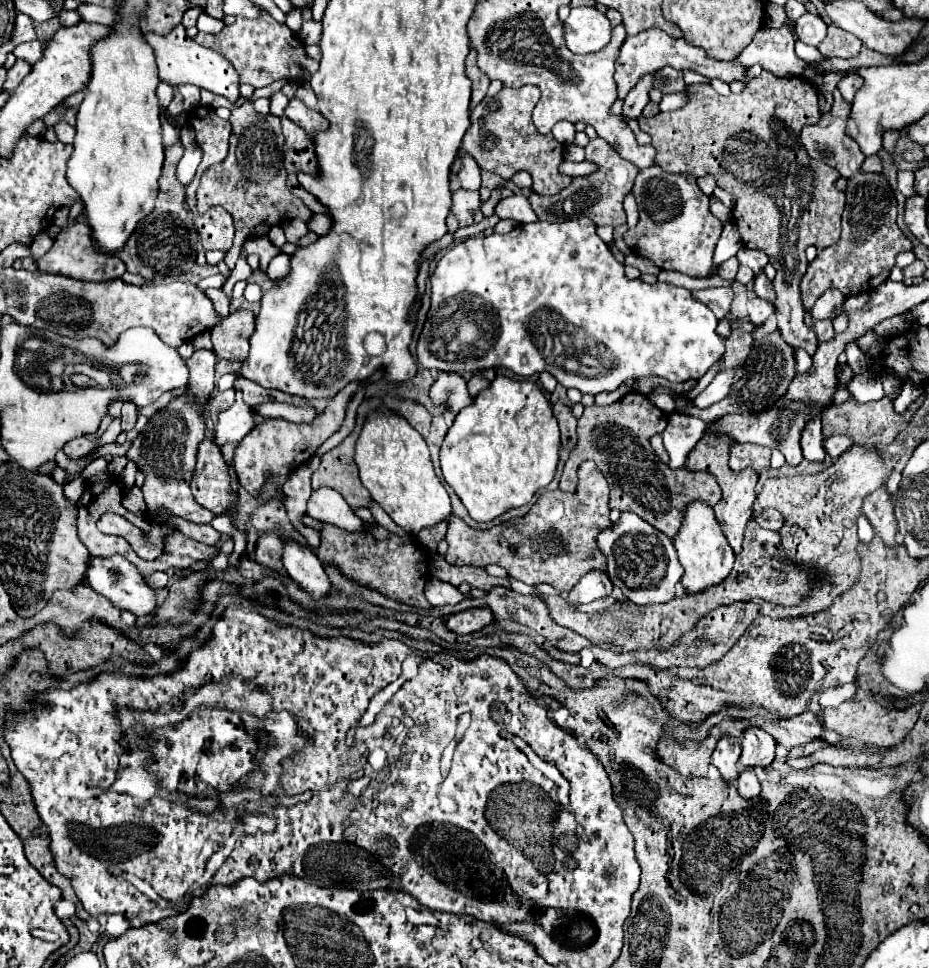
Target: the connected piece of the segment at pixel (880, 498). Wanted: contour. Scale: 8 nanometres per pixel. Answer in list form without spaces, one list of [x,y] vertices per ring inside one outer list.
[[[881,488],[863,500],[863,514],[885,546],[897,546],[897,520],[893,516],[893,500],[887,494],[887,488]]]

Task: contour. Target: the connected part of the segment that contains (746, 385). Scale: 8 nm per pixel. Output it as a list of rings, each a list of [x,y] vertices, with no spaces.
[[[771,332],[765,338],[753,342],[753,348],[747,356],[741,378],[737,378],[737,382],[733,384],[733,390],[729,392],[727,398],[713,404],[711,408],[697,410],[691,404],[691,400],[677,396],[677,408],[683,408],[687,414],[697,416],[701,420],[717,420],[725,414],[759,414],[761,410],[767,410],[769,406],[773,406],[777,402],[777,398],[783,398],[783,394],[787,394],[789,382],[795,378],[795,374],[797,374],[797,370],[795,370],[795,348],[787,346],[779,332]]]

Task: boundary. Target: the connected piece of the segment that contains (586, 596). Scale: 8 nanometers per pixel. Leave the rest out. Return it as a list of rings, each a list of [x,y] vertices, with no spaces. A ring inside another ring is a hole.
[[[589,572],[585,578],[581,578],[577,582],[577,586],[573,586],[573,590],[569,590],[569,594],[565,596],[565,602],[569,602],[569,606],[579,606],[579,604],[589,604],[593,600],[599,600],[603,596],[609,596],[613,590],[611,580],[605,572]]]

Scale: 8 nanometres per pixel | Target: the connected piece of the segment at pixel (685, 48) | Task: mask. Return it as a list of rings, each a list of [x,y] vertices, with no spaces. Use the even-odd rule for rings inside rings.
[[[653,28],[653,30],[643,30],[637,36],[627,36],[625,44],[621,46],[621,54],[617,60],[617,72],[615,72],[615,82],[617,82],[617,98],[625,98],[627,92],[637,84],[637,78],[643,78],[645,74],[671,66],[677,70],[695,70],[707,78],[719,78],[727,84],[743,80],[747,74],[747,68],[743,64],[739,64],[737,60],[717,60],[717,58],[709,58],[709,54],[705,54],[705,50],[701,50],[699,46],[693,46],[689,42],[685,42],[685,38],[671,38],[669,34]]]

